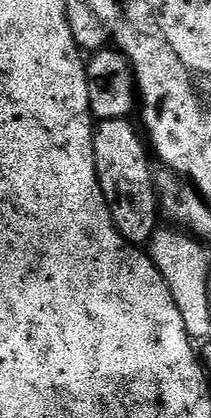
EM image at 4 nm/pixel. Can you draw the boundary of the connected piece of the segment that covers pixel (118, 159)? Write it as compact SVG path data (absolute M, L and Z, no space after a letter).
M128 118L100 122L95 127L94 156L100 187L106 196L114 224L127 242L140 248L151 243L152 235L158 229L156 217L161 217L162 206L158 201L158 182L152 179L153 159L138 126L137 130Z

